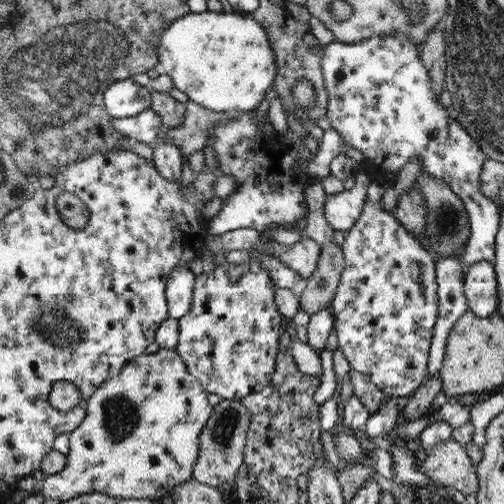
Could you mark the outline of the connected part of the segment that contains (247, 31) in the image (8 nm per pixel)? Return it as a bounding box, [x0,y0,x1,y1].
[158,11,277,114]

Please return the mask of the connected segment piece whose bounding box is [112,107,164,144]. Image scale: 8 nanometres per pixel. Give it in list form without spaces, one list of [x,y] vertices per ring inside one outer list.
[[[152,107],[133,117],[112,118],[112,123],[114,130],[118,130],[122,136],[148,144],[154,143],[156,137],[164,131],[162,118],[154,112]]]

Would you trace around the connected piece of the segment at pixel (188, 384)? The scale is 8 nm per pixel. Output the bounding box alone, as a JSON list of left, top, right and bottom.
[38,349,213,502]

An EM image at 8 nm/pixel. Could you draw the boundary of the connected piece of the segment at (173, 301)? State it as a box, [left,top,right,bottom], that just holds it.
[167,267,196,320]

